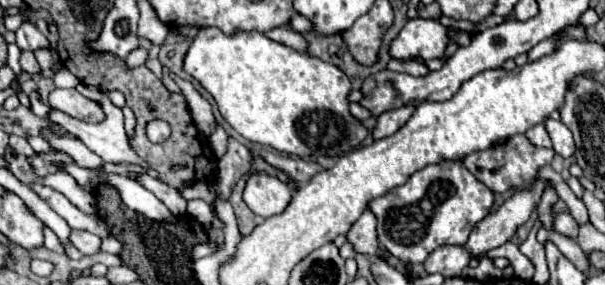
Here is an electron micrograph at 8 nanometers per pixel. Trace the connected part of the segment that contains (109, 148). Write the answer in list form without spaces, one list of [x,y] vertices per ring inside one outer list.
[[[109,100],[101,102],[101,108],[105,110],[105,120],[91,124],[75,120],[59,110],[51,110],[51,120],[65,126],[71,134],[75,134],[83,144],[99,154],[105,162],[133,162],[147,166],[129,146],[127,134],[123,130],[123,112],[115,108]]]

